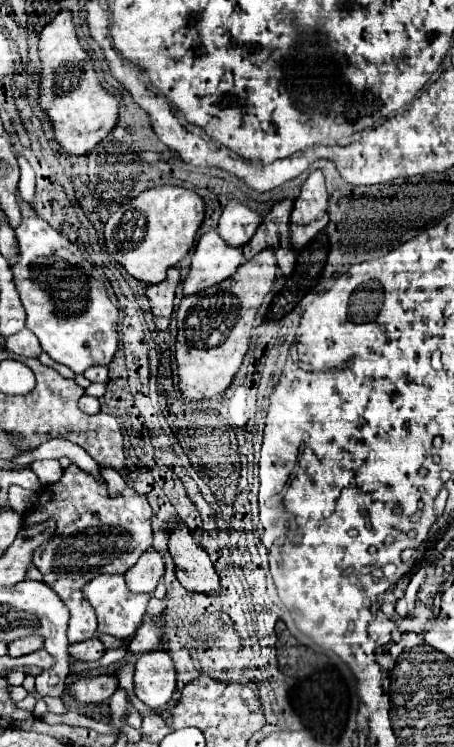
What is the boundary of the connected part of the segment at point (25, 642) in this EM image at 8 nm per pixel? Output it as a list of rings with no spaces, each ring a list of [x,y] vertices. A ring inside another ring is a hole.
[[[40,635],[22,637],[22,639],[16,639],[8,645],[8,655],[12,655],[12,657],[28,655],[28,653],[34,653],[34,651],[42,649],[42,645],[44,645],[44,637],[40,637]]]

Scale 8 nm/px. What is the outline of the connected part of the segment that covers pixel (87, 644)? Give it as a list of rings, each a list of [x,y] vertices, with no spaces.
[[[92,637],[90,641],[82,641],[78,645],[70,645],[70,655],[76,661],[98,661],[104,655],[104,645],[98,637]]]

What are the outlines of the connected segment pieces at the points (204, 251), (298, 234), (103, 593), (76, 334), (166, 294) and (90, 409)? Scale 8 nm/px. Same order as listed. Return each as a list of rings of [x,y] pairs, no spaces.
[[[216,229],[204,233],[190,263],[190,273],[182,285],[184,295],[194,295],[210,285],[216,285],[230,277],[244,263],[242,247],[228,245]]]
[[[320,169],[312,171],[298,199],[294,201],[290,219],[290,243],[294,249],[304,247],[328,225],[328,191]]]
[[[100,573],[98,577],[94,577],[92,581],[88,581],[82,587],[84,597],[90,601],[90,605],[96,611],[98,617],[98,631],[100,633],[108,633],[114,637],[130,637],[134,635],[134,631],[138,629],[142,615],[146,613],[146,605],[150,601],[150,595],[142,595],[142,593],[132,593],[126,587],[126,579],[124,575],[110,575],[110,573]]]
[[[26,217],[16,227],[18,263],[10,267],[30,329],[56,363],[84,373],[92,365],[108,365],[118,349],[118,309],[106,293],[100,271],[88,263],[84,251],[52,229],[42,217]]]
[[[170,267],[168,277],[162,283],[148,285],[148,289],[146,289],[150,307],[154,313],[154,323],[158,329],[168,329],[168,325],[170,325],[170,317],[174,311],[174,293],[176,293],[178,283],[180,283],[180,269]]]
[[[84,395],[84,397],[80,399],[78,407],[80,407],[84,413],[88,413],[88,415],[94,415],[94,413],[100,411],[100,403],[98,403],[98,399],[96,399],[96,397],[90,397],[90,395]]]

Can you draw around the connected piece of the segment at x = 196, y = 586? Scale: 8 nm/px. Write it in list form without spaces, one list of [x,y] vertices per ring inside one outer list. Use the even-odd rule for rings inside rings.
[[[186,527],[172,529],[168,551],[176,565],[176,577],[186,591],[204,595],[220,591],[220,577],[208,553],[192,539],[192,533]]]

